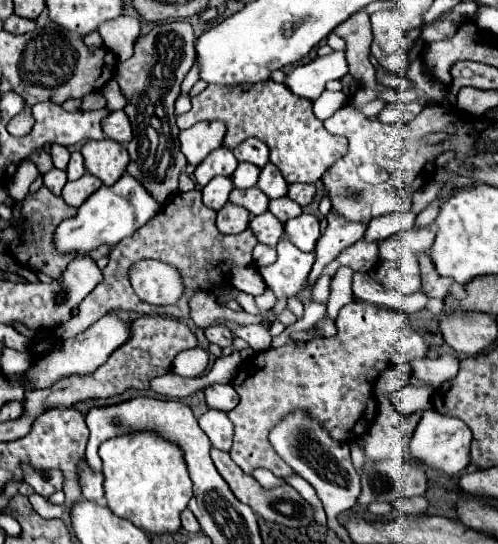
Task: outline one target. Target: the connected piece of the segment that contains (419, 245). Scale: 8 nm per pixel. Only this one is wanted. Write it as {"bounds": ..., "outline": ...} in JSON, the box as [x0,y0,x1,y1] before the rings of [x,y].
{"bounds":[379,229,435,295],"outline":[[[407,229],[407,231],[395,233],[393,237],[381,241],[379,259],[395,261],[399,265],[399,273],[387,273],[387,280],[392,286],[398,285],[399,289],[401,287],[403,295],[420,290],[421,281],[419,279],[421,277],[419,277],[417,253],[429,251],[429,247],[433,245],[433,237],[435,233],[431,229]]]}

